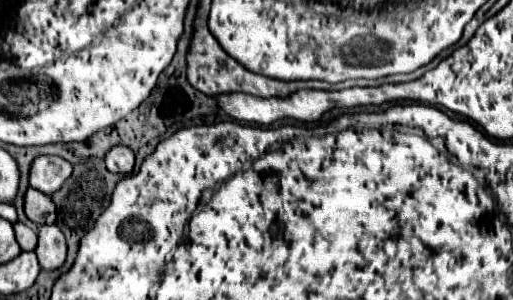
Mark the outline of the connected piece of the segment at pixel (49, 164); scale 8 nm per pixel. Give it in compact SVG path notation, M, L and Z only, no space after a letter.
M39 155L39 159L35 159L29 169L29 185L45 195L51 195L51 191L57 191L63 185L71 171L73 165L63 157Z

